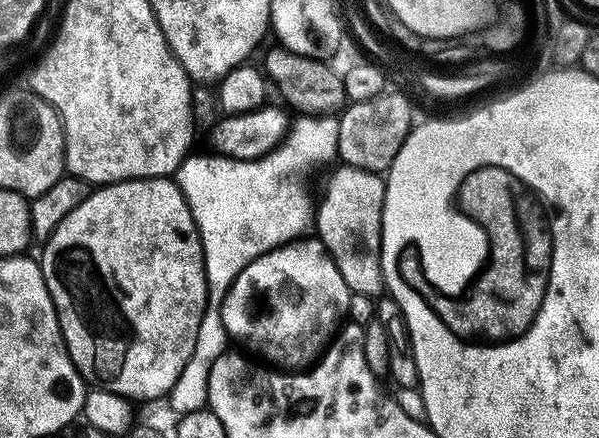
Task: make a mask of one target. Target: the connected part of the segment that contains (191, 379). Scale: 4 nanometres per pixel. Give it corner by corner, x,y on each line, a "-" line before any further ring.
299,114
294,123
282,136
274,150
263,155
261,159
227,159
224,155
213,153
206,155
191,154
183,159
176,172
176,182
180,193
184,193
184,201
188,201
188,209
198,226
202,238
204,253
204,269
206,270
206,312
200,321
200,329
196,332
196,349
192,349
192,357
188,357
188,365
176,377
176,385
172,385
168,396
170,407
175,416
203,410
208,404
208,373
212,373
212,365
216,365
216,357
220,357
228,349
228,336
222,320
222,302
230,286
240,277
240,273
256,257
268,253
272,249
292,243
303,234
306,226
312,223
312,203
310,207
310,191
306,188
306,178
317,167
322,167
338,153
338,119

